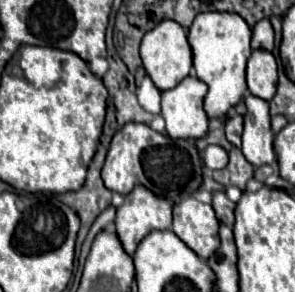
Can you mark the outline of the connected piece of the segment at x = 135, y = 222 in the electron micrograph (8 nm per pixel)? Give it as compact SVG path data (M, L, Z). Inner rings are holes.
M136 185L132 193L124 197L122 207L118 207L114 223L122 247L130 255L134 255L136 245L152 229L172 227L172 201L166 197L158 197L144 185Z

